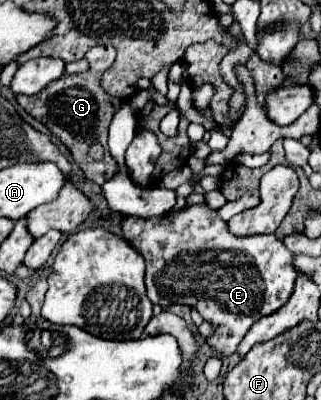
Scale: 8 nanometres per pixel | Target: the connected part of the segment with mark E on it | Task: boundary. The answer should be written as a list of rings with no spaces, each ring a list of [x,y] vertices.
[[[205,203],[191,205],[173,215],[161,217],[127,217],[123,221],[125,239],[143,255],[147,263],[147,297],[151,303],[159,303],[161,307],[169,307],[169,303],[193,305],[199,309],[205,321],[213,323],[215,333],[207,339],[207,343],[219,355],[235,353],[239,341],[249,331],[251,323],[259,315],[269,315],[287,303],[293,283],[297,279],[297,271],[293,265],[293,253],[275,237],[275,235],[257,235],[257,237],[235,237],[229,233],[227,223],[217,215],[217,211],[209,209]]]

